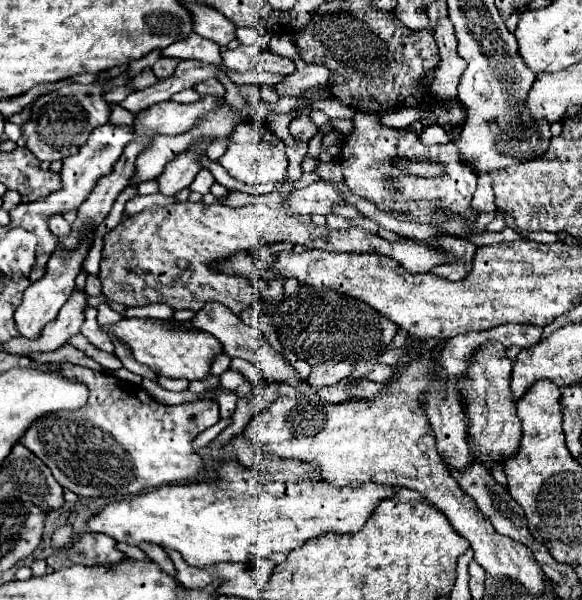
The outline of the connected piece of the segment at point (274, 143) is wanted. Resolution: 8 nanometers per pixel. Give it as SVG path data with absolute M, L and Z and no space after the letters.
M237 126L229 138L227 152L219 158L219 164L237 180L245 184L277 184L281 186L287 178L287 154L285 144L275 136L271 128L257 130L253 126Z

